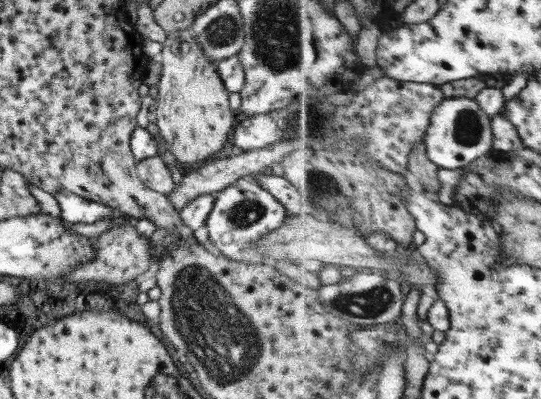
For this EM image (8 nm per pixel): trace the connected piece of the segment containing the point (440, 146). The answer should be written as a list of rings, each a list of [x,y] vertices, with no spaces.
[[[469,97],[447,98],[431,117],[431,125],[424,141],[427,155],[443,169],[468,167],[475,159],[495,152],[493,147],[493,116],[489,115],[476,99]]]

